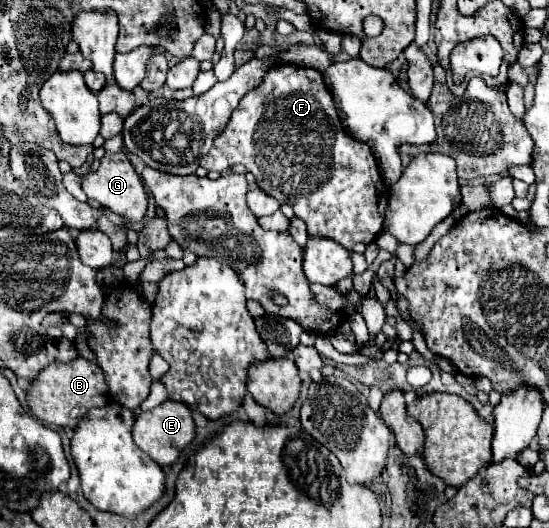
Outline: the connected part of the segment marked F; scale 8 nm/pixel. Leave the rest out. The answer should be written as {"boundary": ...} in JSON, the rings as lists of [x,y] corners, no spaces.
{"boundary":[[[276,64],[266,72],[262,84],[240,100],[226,130],[216,136],[208,156],[200,160],[200,166],[216,172],[224,172],[232,164],[246,166],[266,194],[274,192],[274,198],[280,204],[290,204],[294,214],[306,222],[310,238],[330,238],[352,252],[354,244],[370,244],[382,232],[388,186],[382,182],[370,146],[350,138],[342,128],[332,94],[324,84],[322,74],[314,68]]]}

